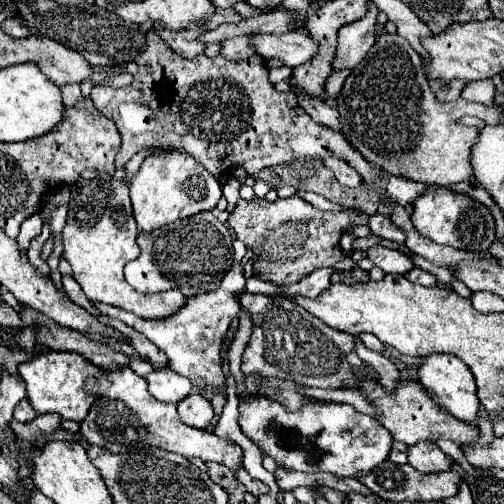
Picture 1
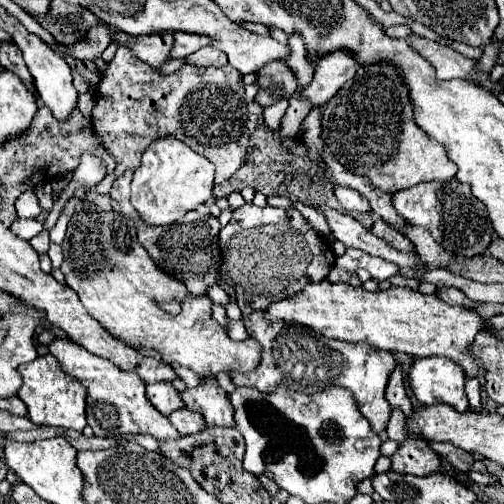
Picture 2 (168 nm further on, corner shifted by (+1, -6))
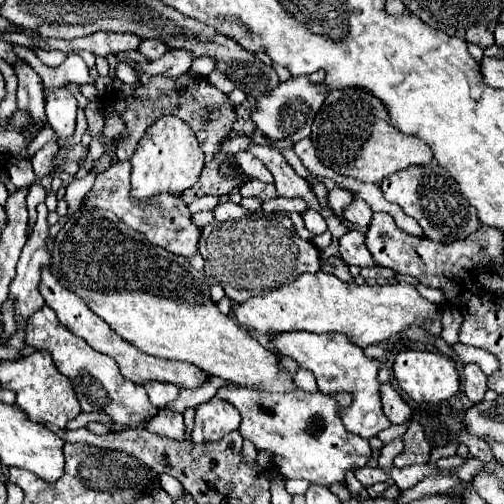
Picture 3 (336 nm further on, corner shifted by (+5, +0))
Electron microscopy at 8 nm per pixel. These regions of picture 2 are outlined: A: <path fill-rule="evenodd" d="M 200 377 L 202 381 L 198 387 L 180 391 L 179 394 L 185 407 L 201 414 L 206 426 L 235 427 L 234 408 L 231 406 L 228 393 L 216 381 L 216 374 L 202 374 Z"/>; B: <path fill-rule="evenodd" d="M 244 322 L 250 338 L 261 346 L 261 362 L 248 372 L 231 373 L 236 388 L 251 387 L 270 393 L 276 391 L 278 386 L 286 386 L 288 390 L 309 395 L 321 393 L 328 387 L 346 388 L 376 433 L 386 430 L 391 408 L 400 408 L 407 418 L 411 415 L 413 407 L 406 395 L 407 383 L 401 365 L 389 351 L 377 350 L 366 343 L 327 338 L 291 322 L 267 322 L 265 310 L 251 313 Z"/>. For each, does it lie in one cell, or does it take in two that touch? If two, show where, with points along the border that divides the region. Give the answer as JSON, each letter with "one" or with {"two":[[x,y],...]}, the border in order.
{"A":"one","B":{"two":[[397,364],[388,375],[384,389],[385,399],[391,407]]}}

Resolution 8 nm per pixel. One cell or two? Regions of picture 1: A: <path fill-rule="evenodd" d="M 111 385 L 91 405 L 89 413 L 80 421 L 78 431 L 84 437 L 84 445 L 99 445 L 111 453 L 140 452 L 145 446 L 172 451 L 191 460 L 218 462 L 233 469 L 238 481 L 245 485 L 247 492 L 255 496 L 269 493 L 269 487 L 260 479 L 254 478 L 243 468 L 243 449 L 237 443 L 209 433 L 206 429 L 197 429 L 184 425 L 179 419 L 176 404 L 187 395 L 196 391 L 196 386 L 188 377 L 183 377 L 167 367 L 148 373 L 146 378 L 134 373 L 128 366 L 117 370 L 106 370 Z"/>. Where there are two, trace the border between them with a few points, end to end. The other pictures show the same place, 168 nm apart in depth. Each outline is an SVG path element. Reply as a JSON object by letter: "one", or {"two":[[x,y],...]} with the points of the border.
{"A":{"two":[[146,378],[147,390],[156,399],[175,404]]}}

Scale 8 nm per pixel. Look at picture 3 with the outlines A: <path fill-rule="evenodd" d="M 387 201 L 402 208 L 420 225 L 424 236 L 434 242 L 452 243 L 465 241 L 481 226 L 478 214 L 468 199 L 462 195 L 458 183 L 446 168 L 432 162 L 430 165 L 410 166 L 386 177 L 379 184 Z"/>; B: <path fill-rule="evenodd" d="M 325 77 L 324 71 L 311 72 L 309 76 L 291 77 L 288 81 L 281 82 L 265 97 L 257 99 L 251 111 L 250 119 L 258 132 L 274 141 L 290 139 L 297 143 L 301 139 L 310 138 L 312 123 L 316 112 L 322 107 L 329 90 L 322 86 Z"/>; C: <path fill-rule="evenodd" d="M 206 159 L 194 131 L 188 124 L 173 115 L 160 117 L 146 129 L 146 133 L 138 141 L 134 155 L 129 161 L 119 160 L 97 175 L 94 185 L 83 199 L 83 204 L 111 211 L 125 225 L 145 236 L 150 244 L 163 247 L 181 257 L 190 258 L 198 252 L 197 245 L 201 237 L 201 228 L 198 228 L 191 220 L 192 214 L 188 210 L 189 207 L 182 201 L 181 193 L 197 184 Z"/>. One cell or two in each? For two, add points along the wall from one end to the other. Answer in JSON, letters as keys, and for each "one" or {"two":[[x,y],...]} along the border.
{"A":"one","B":"one","C":{"two":[[129,161],[130,195],[136,201],[147,199],[152,195],[165,191],[180,196]]}}

